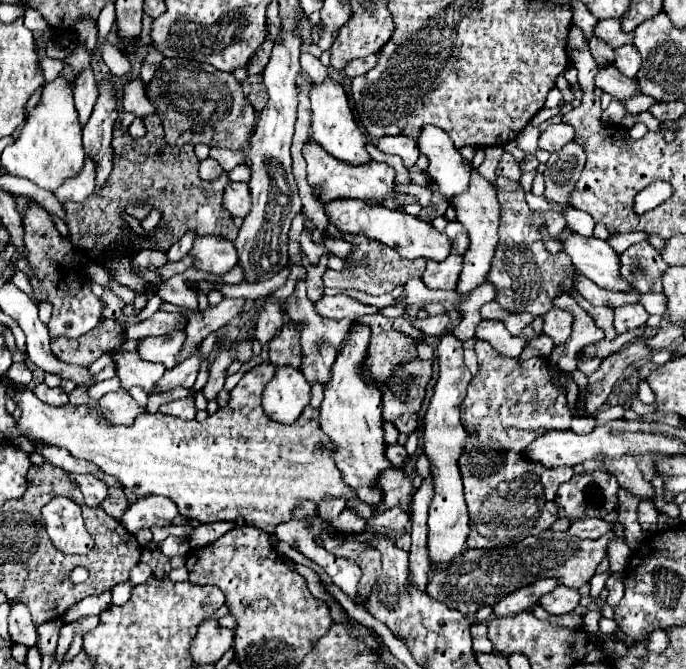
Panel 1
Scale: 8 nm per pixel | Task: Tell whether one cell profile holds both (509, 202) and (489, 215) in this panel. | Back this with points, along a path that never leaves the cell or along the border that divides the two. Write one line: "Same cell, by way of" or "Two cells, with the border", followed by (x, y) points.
Two cells, with the border (487, 283), (488, 272), (492, 267), (492, 258), (494, 258), (496, 248), (498, 247), (499, 221), (501, 216), (494, 185)

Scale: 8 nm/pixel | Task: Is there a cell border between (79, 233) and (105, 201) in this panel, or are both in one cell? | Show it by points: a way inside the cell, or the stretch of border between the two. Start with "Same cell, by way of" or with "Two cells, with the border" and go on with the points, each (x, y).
Same cell, by way of (86, 225), (86, 206)

